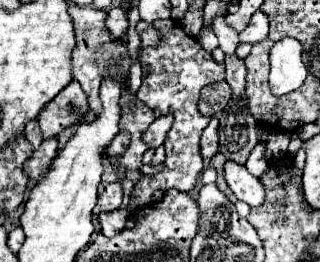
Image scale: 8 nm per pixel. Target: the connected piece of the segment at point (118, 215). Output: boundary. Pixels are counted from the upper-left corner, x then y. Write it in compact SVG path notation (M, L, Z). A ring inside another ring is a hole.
M121 206L117 210L111 210L111 212L99 214L101 234L105 234L105 236L117 236L123 230L123 226L125 226L127 216L129 216L129 212L127 212L125 206Z

